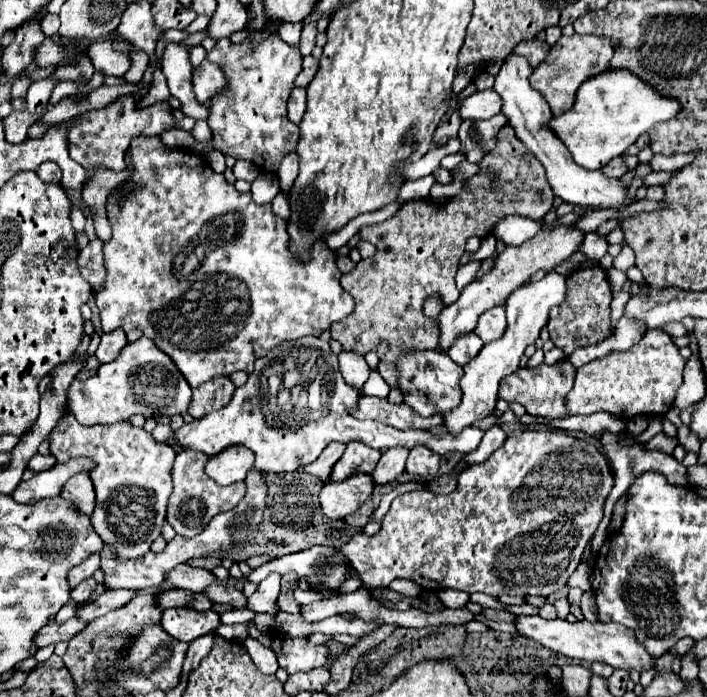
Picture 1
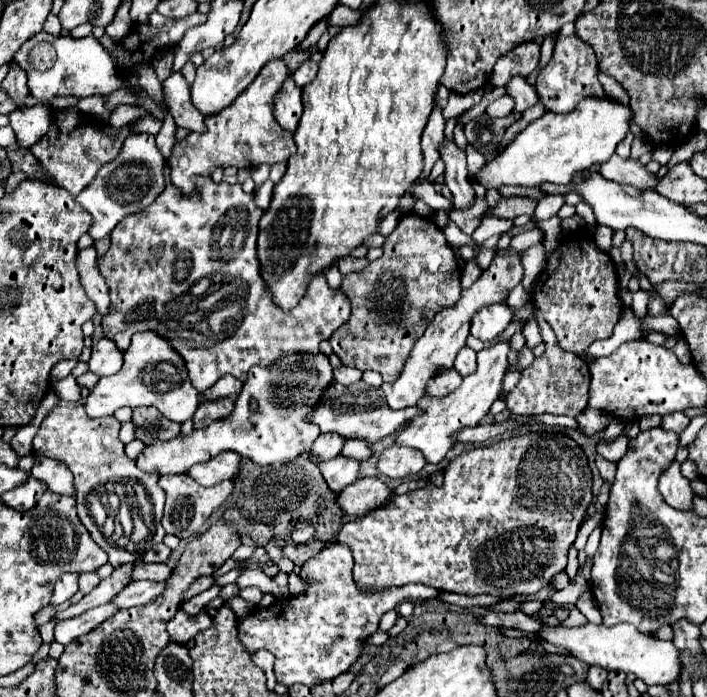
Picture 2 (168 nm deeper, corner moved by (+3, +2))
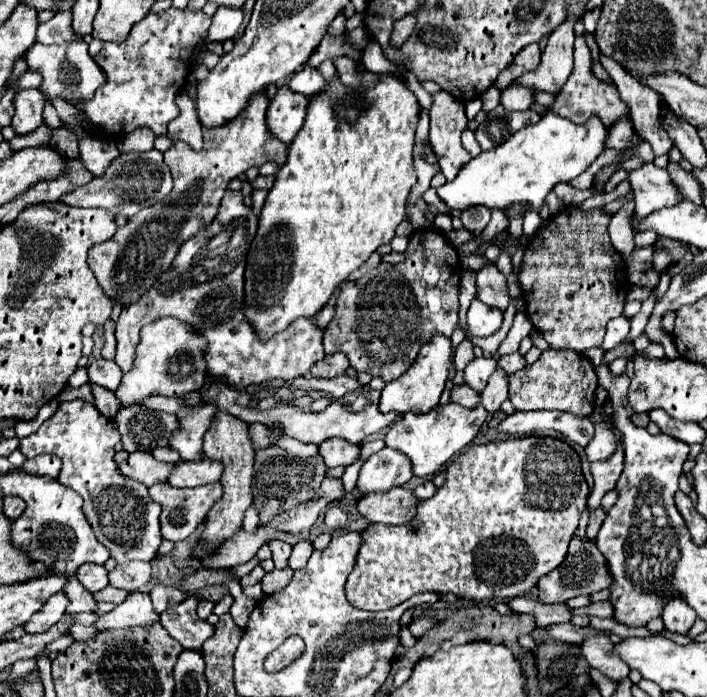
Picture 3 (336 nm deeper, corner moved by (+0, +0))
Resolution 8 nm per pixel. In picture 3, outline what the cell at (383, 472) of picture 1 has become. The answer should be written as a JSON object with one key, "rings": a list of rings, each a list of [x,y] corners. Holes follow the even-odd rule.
{"rings":[[[450,402],[442,408],[432,408],[428,414],[404,414],[400,416],[388,430],[384,442],[388,448],[400,450],[402,454],[408,456],[408,460],[412,462],[412,474],[418,478],[424,476],[432,476],[436,474],[454,454],[458,454],[462,448],[466,448],[472,438],[476,436],[476,432],[480,430],[482,422],[486,420],[488,412],[484,410],[484,406],[476,406],[472,410],[462,408],[456,402]]]}

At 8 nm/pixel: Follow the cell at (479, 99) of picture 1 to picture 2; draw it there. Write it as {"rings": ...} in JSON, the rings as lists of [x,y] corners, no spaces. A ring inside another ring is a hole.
{"rings":[[[501,96],[501,98],[497,98],[495,102],[491,102],[491,104],[487,106],[485,114],[497,118],[497,116],[509,116],[511,110],[513,110],[513,100],[511,100],[509,96]]]}

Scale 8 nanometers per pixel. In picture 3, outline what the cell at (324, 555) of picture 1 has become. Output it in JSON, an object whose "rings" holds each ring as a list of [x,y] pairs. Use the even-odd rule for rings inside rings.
{"rings":[[[188,596],[184,602],[160,614],[160,624],[184,646],[184,650],[200,650],[204,640],[214,634],[214,626],[206,620],[200,620],[196,614],[200,600],[196,596]]]}

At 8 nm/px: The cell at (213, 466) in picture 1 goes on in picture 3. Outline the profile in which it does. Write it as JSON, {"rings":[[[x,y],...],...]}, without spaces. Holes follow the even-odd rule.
{"rings":[[[202,458],[198,462],[178,462],[168,476],[168,484],[176,488],[194,488],[210,482],[218,482],[222,476],[222,464]]]}

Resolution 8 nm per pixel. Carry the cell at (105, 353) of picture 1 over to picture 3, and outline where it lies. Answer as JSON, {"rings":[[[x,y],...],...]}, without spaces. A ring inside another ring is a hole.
{"rings":[[[96,358],[90,366],[88,366],[88,374],[90,380],[100,384],[106,390],[116,390],[120,386],[120,380],[124,376],[124,372],[120,370],[120,366],[116,366],[114,360],[104,360],[104,358]]]}

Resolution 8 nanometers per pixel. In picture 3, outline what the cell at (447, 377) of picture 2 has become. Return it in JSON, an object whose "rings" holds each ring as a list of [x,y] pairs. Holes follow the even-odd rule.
{"rings":[[[454,386],[452,388],[452,402],[470,408],[470,406],[478,406],[480,404],[480,394],[476,394],[472,388],[468,386]]]}

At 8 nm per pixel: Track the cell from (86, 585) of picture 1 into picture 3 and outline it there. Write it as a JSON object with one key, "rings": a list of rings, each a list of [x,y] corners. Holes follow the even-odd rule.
{"rings":[[[84,564],[80,566],[80,570],[76,570],[76,578],[82,582],[84,588],[92,590],[92,592],[98,592],[102,590],[106,584],[108,584],[108,576],[106,576],[106,568],[100,564]]]}

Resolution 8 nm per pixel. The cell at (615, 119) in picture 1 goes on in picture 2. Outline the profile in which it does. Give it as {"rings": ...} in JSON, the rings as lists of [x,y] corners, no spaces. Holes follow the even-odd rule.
{"rings":[[[607,96],[585,98],[569,114],[545,112],[523,132],[519,132],[497,158],[487,160],[485,168],[477,174],[477,180],[485,188],[501,188],[505,184],[531,188],[539,186],[541,182],[569,184],[573,172],[587,170],[593,164],[603,164],[615,154],[617,144],[629,134],[631,120],[631,108]]]}

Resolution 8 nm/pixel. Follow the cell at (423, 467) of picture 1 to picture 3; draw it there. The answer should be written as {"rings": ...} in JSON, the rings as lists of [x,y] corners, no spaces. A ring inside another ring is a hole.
{"rings":[[[382,448],[362,464],[358,472],[356,488],[360,496],[372,492],[380,494],[380,492],[388,492],[394,486],[404,486],[410,478],[412,478],[410,460],[398,450]]]}

